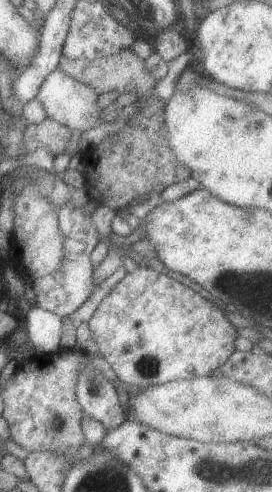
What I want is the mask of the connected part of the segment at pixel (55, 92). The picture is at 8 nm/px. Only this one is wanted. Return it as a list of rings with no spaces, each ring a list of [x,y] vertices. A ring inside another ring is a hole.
[[[59,67],[49,72],[41,82],[37,90],[37,100],[43,106],[46,116],[59,124],[66,126],[71,132],[79,130],[85,132],[96,126],[101,126],[103,121],[103,110],[97,105],[99,95],[82,82],[73,80],[71,76],[63,74]]]

